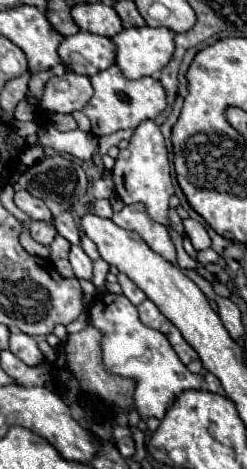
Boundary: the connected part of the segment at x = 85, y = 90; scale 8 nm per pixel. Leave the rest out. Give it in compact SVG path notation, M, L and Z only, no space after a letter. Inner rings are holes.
M66 71L62 77L52 77L46 81L40 97L40 107L54 113L72 113L76 109L82 109L92 93L94 91L86 75Z

